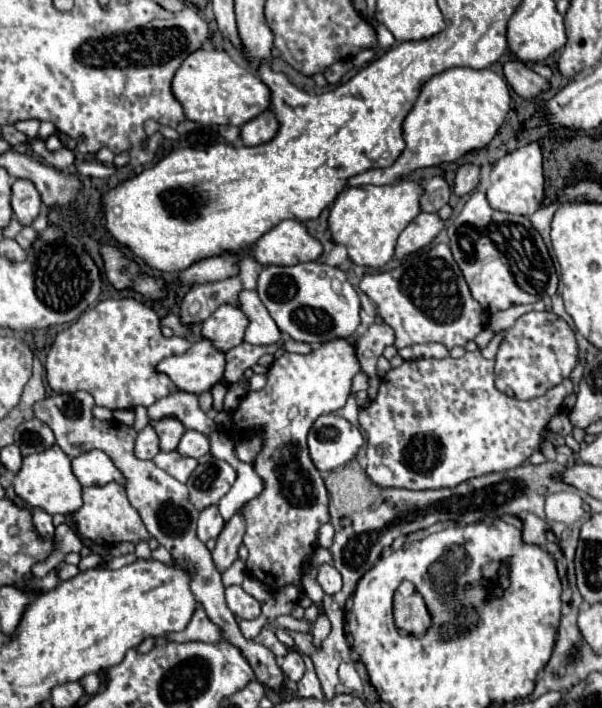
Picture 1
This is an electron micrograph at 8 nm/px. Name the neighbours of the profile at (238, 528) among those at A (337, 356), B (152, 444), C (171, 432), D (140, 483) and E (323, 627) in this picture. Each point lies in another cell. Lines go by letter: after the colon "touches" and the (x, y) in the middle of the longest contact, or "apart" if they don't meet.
A: touches (244, 524)
B: apart
C: apart
D: touches (214, 564)
E: apart

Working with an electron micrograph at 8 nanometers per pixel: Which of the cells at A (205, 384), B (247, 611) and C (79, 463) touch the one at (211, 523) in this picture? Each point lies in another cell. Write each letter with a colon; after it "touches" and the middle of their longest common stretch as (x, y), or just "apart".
A: apart
B: apart
C: apart

